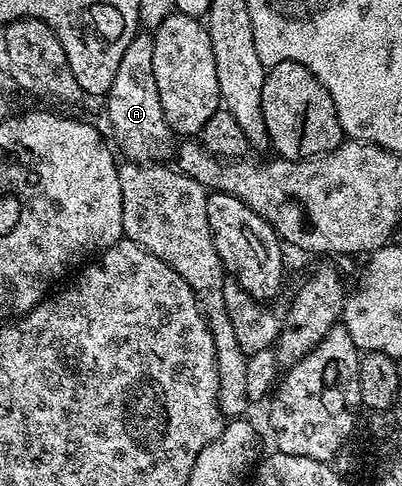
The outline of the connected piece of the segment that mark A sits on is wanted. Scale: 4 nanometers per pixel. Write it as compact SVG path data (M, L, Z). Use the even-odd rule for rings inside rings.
M140 32L125 48L117 76L113 76L111 89L105 95L107 118L111 121L110 137L115 137L114 145L119 145L118 153L124 159L144 164L155 164L172 153L173 131L161 112L161 96L157 96L157 80L153 80L153 37L150 33Z

